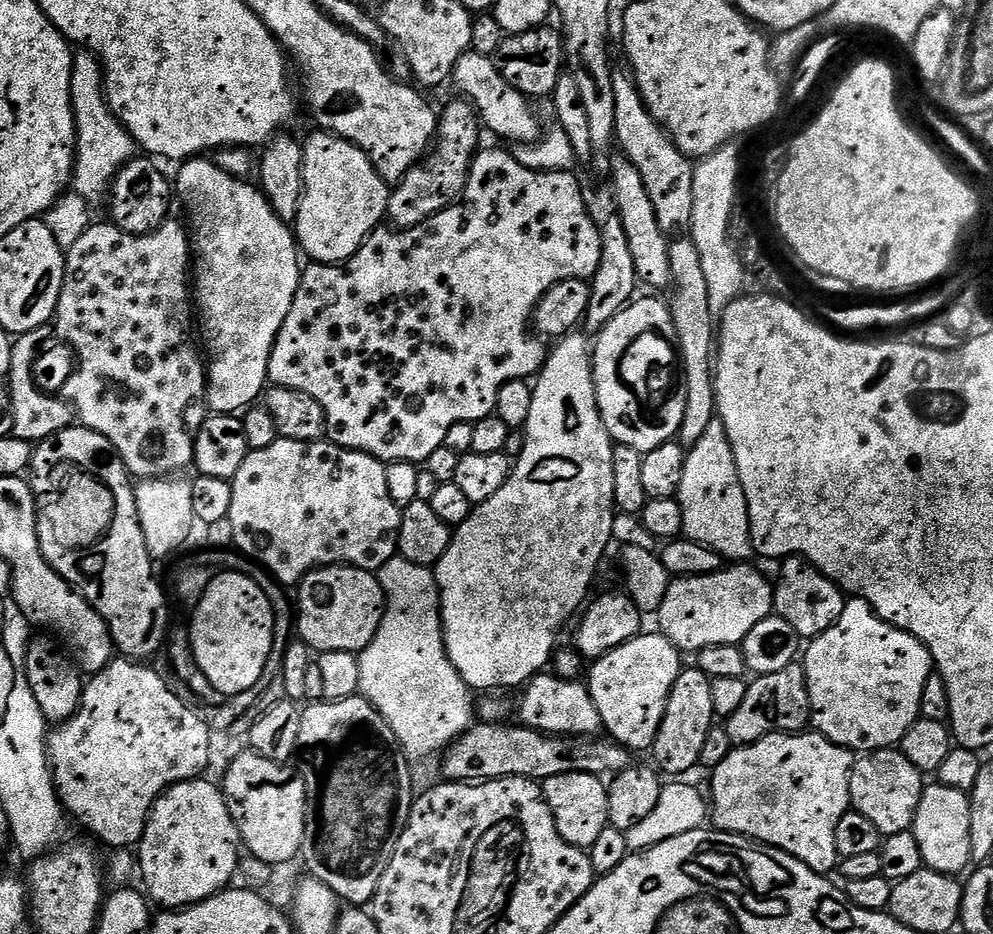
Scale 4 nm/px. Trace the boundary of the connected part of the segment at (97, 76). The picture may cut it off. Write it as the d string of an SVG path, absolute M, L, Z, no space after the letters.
M80 50L72 57L72 73L70 74L70 94L72 95L72 109L76 123L76 162L72 165L71 187L90 206L105 203L109 195L112 182L116 176L129 164L138 152L138 145L128 131L120 124L120 119L113 114L108 106L108 97L104 94L104 73L102 65L87 50Z

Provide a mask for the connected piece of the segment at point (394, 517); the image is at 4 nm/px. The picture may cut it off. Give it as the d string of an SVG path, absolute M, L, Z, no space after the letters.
M278 438L270 446L249 451L248 456L238 466L238 474L233 478L232 497L230 498L230 514L227 520L230 526L234 526L233 545L241 548L252 560L257 560L264 568L269 568L284 584L299 585L300 581L309 572L317 568L329 566L347 566L350 568L361 568L364 572L375 573L383 568L386 562L390 562L397 555L398 534L400 533L400 517L402 515L401 505L390 498L390 490L386 487L386 464L383 460L375 460L370 454L356 452L353 448L339 448L338 445L324 440L312 442L298 442L297 440L285 440Z

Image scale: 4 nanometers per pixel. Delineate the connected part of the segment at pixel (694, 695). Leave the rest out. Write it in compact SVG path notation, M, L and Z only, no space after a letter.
M695 666L685 667L674 682L674 690L670 690L670 698L666 702L666 714L662 718L662 726L658 726L658 734L650 749L655 767L665 777L680 778L683 772L688 772L699 765L702 758L702 746L706 742L706 734L714 726L717 719L714 702L710 695L712 679Z

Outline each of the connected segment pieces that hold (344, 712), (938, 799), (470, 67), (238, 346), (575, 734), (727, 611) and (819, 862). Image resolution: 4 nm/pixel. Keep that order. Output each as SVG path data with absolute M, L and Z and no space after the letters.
M362 695L342 698L341 700L326 700L312 702L303 709L300 725L298 726L298 771L304 789L306 790L306 830L304 831L304 847L302 849L302 861L309 868L311 879L321 880L334 895L348 906L371 905L374 894L378 890L378 882L382 882L382 874L386 874L386 866L390 866L390 858L396 849L396 843L400 837L400 829L404 827L407 818L412 813L414 803L414 791L412 792L412 772L408 769L410 760L399 747L392 727L384 721L382 714Z
M939 782L929 783L918 802L916 817L910 830L914 838L918 838L918 850L922 850L925 868L959 877L960 871L972 864L968 793Z
M469 51L458 58L458 66L452 71L454 84L460 87L459 95L467 98L472 107L476 109L481 125L488 128L496 136L504 140L513 140L513 145L535 144L542 136L540 120L532 113L529 97L523 96L514 90L502 78L495 59L483 56L477 52Z
M193 158L185 160L179 165L180 173L174 176L174 192L182 203L188 207L188 220L190 225L190 248L194 253L194 304L198 309L198 316L204 319L204 344L206 349L207 364L206 371L208 374L208 390L206 393L206 404L213 413L216 414L240 414L245 410L253 407L261 399L265 391L268 379L268 363L272 347L276 341L276 336L282 330L282 322L286 322L286 314L290 314L290 306L296 297L296 291L300 285L300 273L302 271L302 252L298 247L298 241L294 235L293 229L270 206L268 199L264 197L263 192L255 183L247 180L239 180L230 174L226 174L213 164L208 158Z
M541 674L533 676L523 692L524 697L520 700L519 723L525 728L534 728L550 736L571 736L573 738L592 738L603 729L604 723L598 714L598 706L594 706L594 698L588 693L587 683L579 679L562 680L555 674Z
M736 562L709 576L686 576L669 583L658 619L659 631L684 654L701 652L706 646L744 643L746 634L774 612L774 584L756 568Z
M815 730L795 734L775 732L744 748L733 747L729 756L710 772L711 827L717 832L733 832L735 836L747 836L770 848L780 848L815 872L835 873L838 857L834 846L834 830L838 830L838 822L842 822L844 815L850 811L853 763L854 756L849 749L830 742Z

